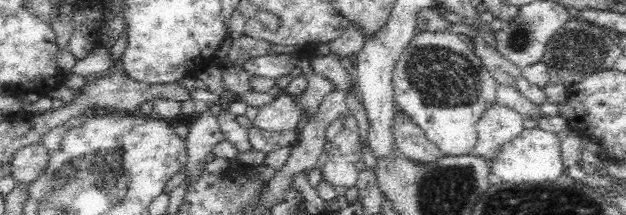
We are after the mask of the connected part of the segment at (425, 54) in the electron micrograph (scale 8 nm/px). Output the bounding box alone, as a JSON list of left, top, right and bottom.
[392,32,499,156]

